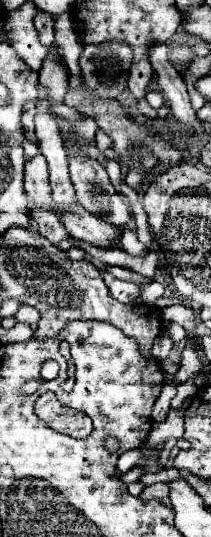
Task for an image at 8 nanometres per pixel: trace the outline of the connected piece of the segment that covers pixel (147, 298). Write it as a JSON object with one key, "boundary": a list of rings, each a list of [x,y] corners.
{"boundary":[[[156,281],[139,286],[139,288],[141,301],[147,305],[154,305],[156,300],[162,297],[165,291],[165,287]]]}

